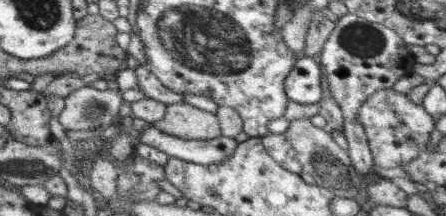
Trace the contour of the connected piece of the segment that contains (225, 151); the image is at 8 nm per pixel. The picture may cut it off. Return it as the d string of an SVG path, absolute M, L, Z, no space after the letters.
M152 124L140 131L141 143L157 148L157 150L165 152L167 156L197 164L206 165L225 161L237 147L235 139L225 135L219 135L214 139L185 140L165 133L153 127Z

